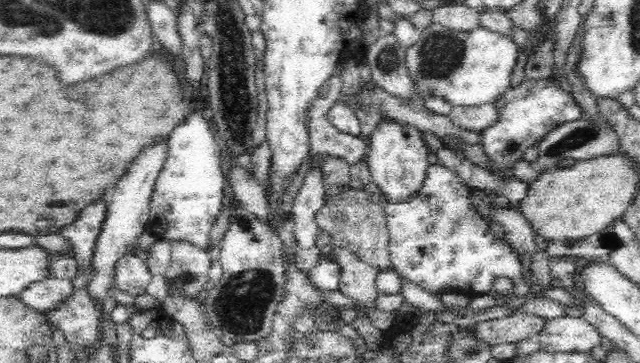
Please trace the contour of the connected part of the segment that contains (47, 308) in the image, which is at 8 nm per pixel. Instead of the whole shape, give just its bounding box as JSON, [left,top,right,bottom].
[18,278,76,314]

